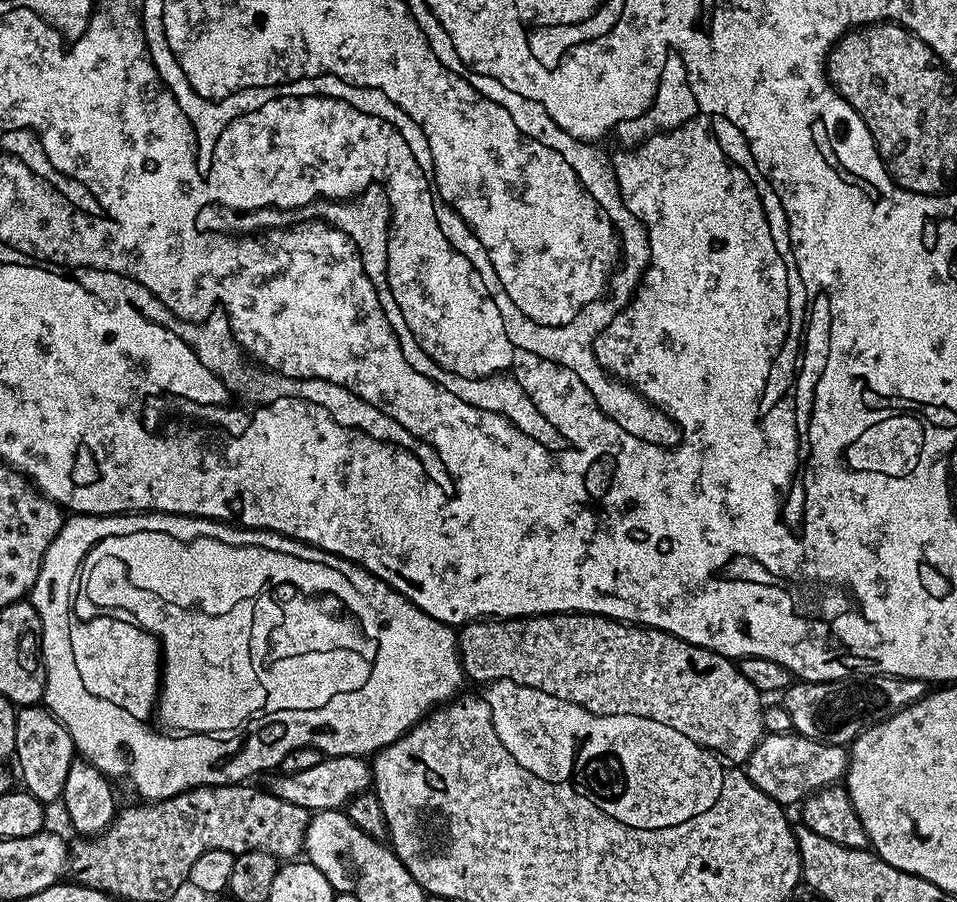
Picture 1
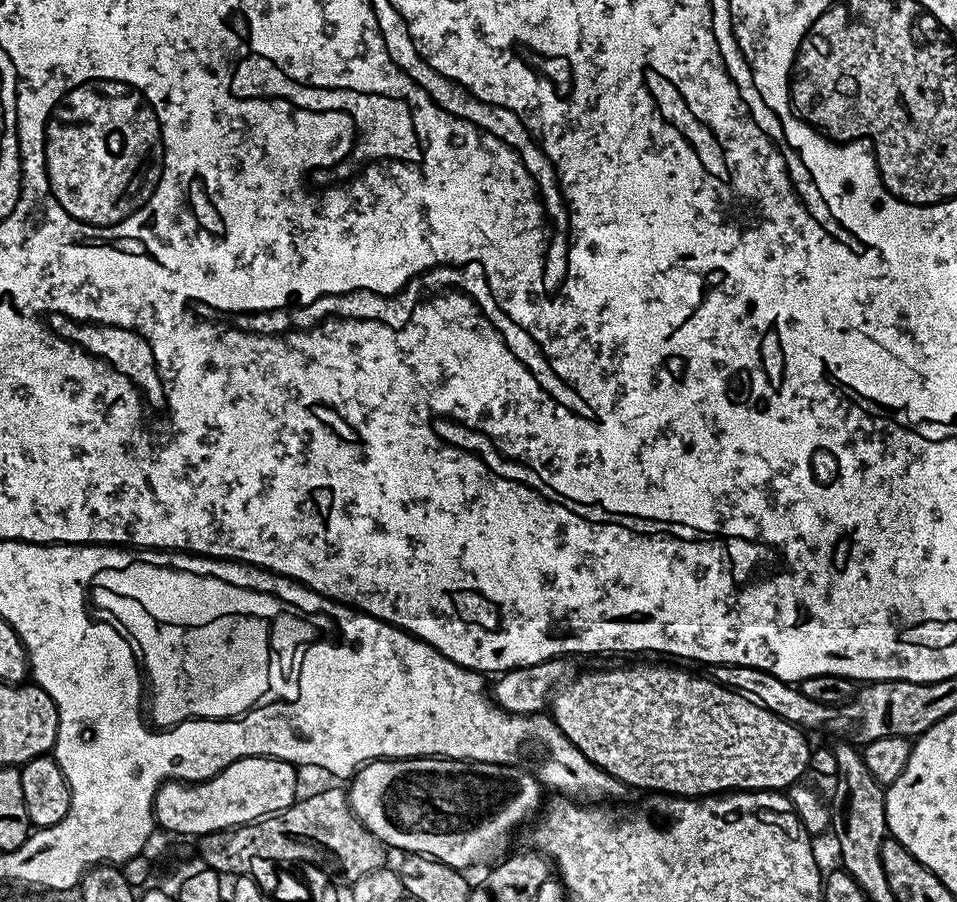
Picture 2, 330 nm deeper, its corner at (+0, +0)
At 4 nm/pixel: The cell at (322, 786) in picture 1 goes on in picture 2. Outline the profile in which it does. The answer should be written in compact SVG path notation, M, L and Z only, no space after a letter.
M416 756L412 760L371 760L351 777L349 784L352 785L348 784L346 788L348 805L362 826L366 826L370 834L377 836L389 849L397 848L400 854L429 856L451 868L469 870L487 860L499 861L509 851L508 835L512 828L520 828L524 823L527 825L537 815L542 804L542 785L529 769L528 772L524 766L514 764L441 760L435 756Z

